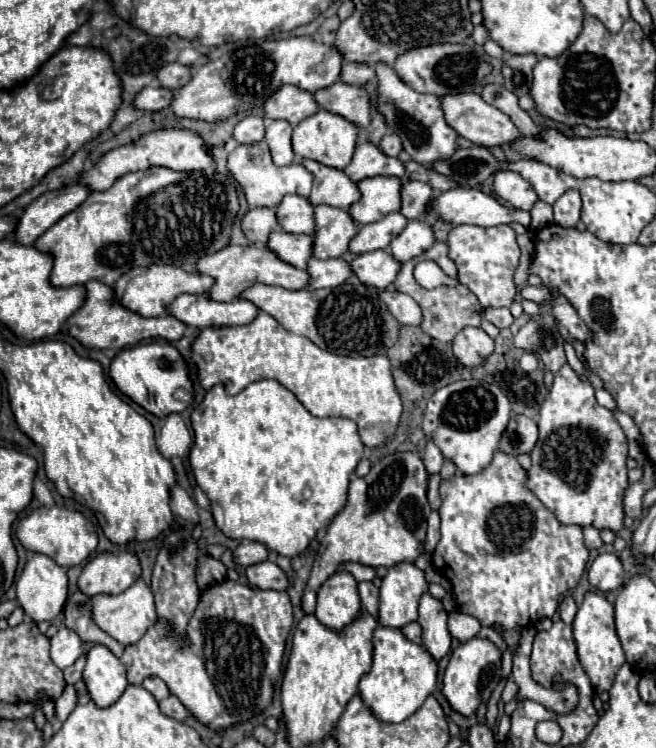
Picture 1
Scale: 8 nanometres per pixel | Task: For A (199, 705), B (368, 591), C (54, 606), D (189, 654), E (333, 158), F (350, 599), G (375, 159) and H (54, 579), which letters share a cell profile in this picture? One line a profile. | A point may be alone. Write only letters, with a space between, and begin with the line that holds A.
A D
B
C H
E
F
G

